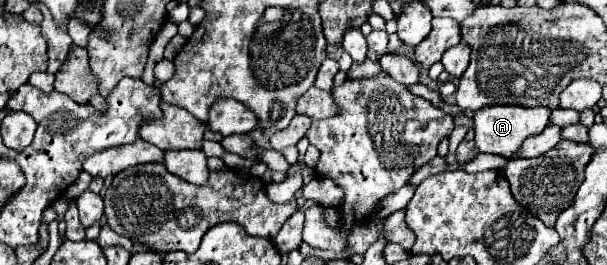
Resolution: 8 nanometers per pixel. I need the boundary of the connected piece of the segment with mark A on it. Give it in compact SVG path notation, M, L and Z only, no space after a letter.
M485 106L485 110L477 110L473 114L475 122L475 144L481 152L499 154L505 158L513 158L513 152L521 146L521 142L531 136L539 134L549 124L551 108L535 106L535 108L523 108L523 106Z

